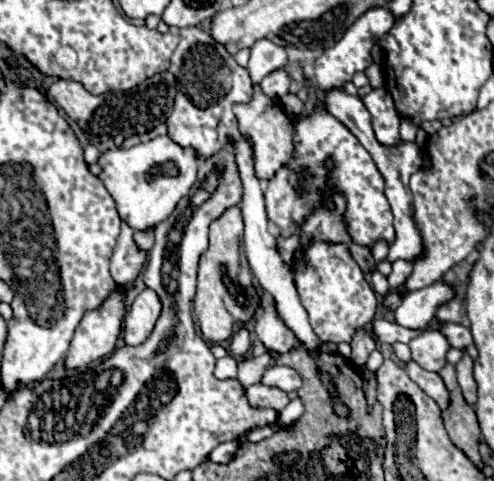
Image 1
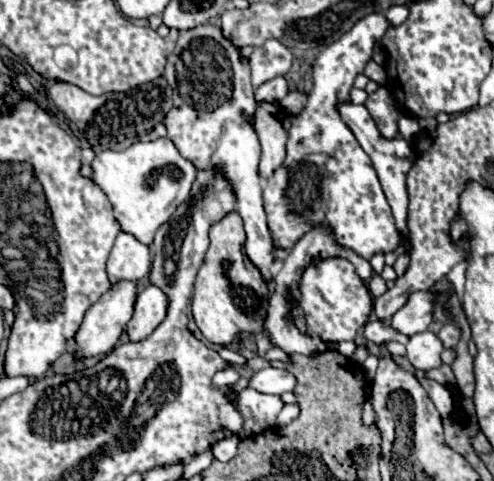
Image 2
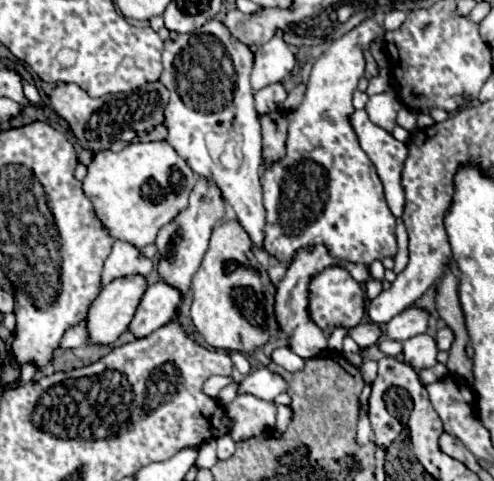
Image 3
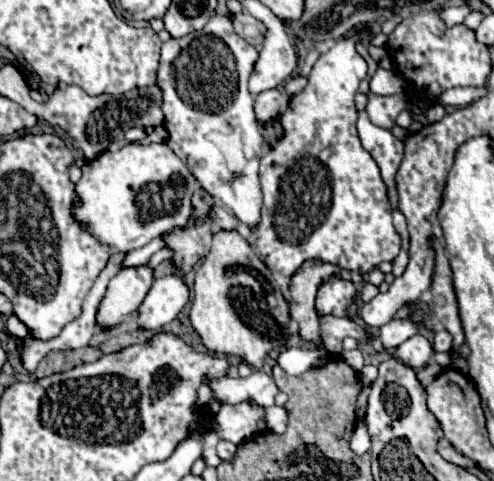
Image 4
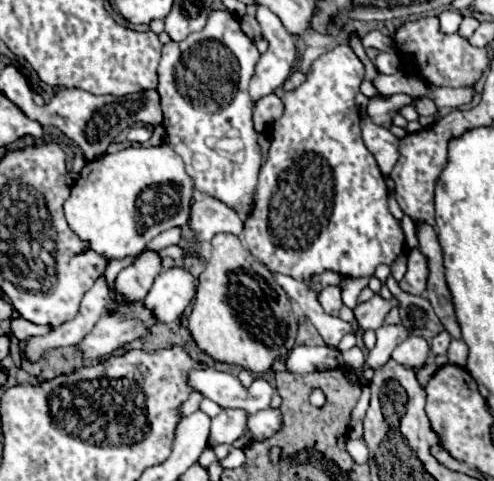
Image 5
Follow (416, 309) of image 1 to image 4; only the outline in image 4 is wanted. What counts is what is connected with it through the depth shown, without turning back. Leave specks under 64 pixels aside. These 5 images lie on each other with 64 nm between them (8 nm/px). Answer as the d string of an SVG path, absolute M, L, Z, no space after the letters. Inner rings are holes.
M394 318L380 328L380 340L386 348L400 346L404 340L418 334L418 330L420 326L412 318Z

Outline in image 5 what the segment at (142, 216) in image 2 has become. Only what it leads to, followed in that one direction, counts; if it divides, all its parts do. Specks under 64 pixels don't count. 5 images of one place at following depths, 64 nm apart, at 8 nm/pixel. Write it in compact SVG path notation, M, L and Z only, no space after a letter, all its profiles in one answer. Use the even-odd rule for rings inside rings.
M168 144L160 146L138 146L138 148L126 148L114 154L104 154L102 158L96 158L88 162L76 184L72 186L72 194L64 204L66 220L70 228L84 240L90 242L92 250L100 252L108 260L134 256L144 250L144 246L158 236L160 232L168 228L182 228L190 220L190 208L192 208L192 194L194 194L194 182L184 172L184 162ZM142 194L148 194L148 200L142 200Z

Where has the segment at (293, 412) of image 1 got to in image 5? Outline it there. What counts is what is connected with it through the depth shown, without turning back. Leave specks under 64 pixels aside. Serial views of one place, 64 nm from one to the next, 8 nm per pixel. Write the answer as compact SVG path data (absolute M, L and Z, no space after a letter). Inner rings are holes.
M278 408L260 410L258 414L254 414L254 416L248 420L248 436L244 436L244 440L238 440L234 446L236 446L236 448L248 446L248 442L250 442L252 438L254 438L254 440L264 440L264 438L276 434L280 428L282 428L282 414L280 414Z

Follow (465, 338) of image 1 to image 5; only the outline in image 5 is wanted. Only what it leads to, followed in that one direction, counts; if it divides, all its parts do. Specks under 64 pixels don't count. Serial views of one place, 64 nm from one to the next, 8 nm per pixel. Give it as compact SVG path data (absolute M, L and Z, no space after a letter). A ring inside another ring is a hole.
M440 332L440 334L436 334L436 336L432 338L432 342L430 342L432 352L434 352L434 354L446 354L450 340L452 340L452 338L450 338L448 332Z

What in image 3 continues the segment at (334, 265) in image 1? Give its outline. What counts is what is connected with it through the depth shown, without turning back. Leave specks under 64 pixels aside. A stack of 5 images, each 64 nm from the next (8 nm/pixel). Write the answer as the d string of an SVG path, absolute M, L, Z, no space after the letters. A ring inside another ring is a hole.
M330 266L330 268L324 268L320 274L316 274L310 280L308 300L310 300L308 316L324 332L326 338L338 326L342 326L342 328L358 326L366 314L366 308L364 308L366 306L366 294L364 294L362 286L342 266Z

